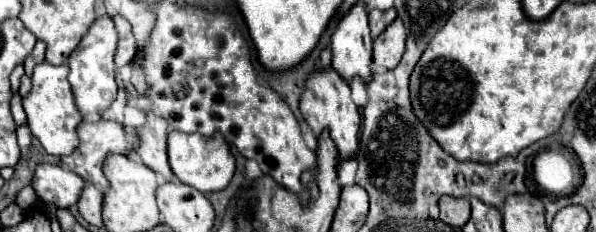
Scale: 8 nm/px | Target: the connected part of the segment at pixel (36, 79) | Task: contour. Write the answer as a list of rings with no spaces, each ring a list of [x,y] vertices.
[[[36,65],[32,75],[32,91],[24,99],[24,111],[28,115],[28,127],[32,135],[42,143],[42,147],[56,157],[70,155],[78,147],[78,125],[82,123],[82,113],[74,103],[72,87],[68,83],[68,65]]]

